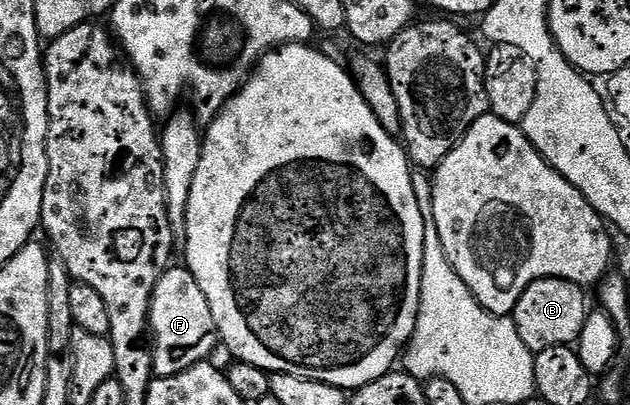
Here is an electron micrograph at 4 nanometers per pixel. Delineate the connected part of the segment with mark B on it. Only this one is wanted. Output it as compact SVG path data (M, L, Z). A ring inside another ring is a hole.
M538 279L524 289L512 316L520 341L528 345L532 352L540 352L553 347L569 347L583 338L586 330L588 310L587 292L567 279Z

